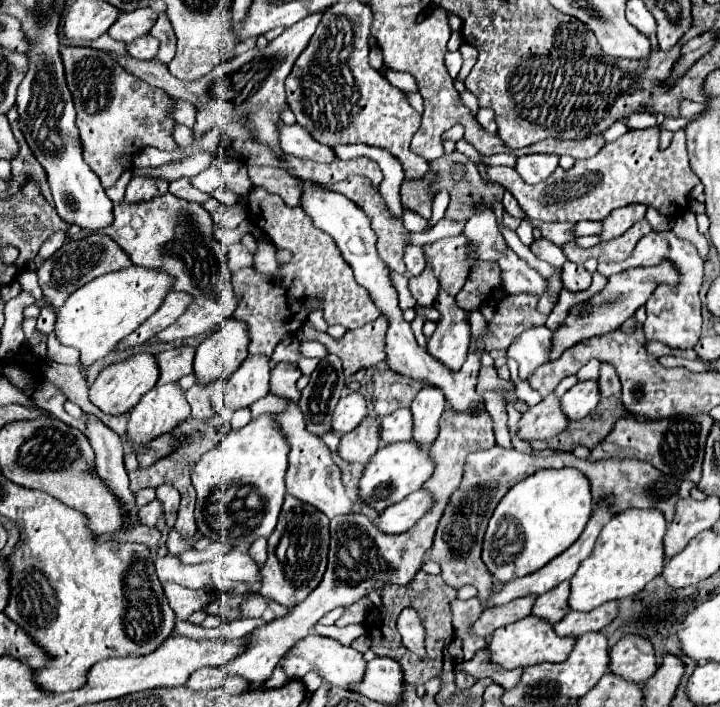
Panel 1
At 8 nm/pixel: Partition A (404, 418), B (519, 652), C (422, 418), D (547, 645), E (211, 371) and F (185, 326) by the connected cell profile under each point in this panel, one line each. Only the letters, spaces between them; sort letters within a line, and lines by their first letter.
A
B D
C
E
F

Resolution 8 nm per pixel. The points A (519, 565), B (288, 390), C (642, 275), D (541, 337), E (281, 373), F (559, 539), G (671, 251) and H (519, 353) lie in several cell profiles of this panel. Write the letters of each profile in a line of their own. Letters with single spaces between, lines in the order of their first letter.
A F
B E
C
D H
G

